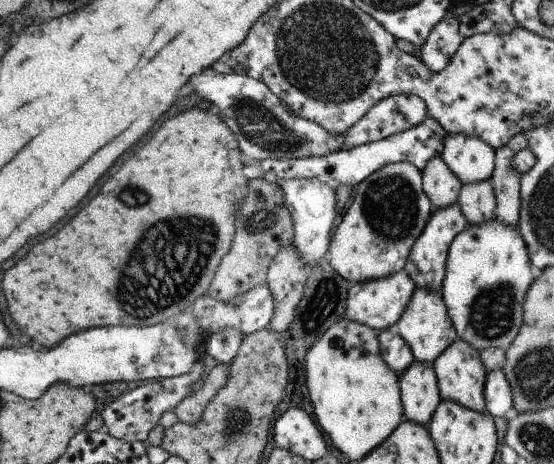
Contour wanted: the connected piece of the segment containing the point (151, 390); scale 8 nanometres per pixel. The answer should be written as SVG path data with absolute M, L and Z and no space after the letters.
M196 360L193 370L189 371L189 374L153 381L144 387L137 387L137 389L121 395L100 413L104 420L104 429L119 440L147 442L149 433L158 425L162 415L166 412L174 412L175 407L193 393L191 385L199 383L198 379L203 371L203 364L204 360Z

